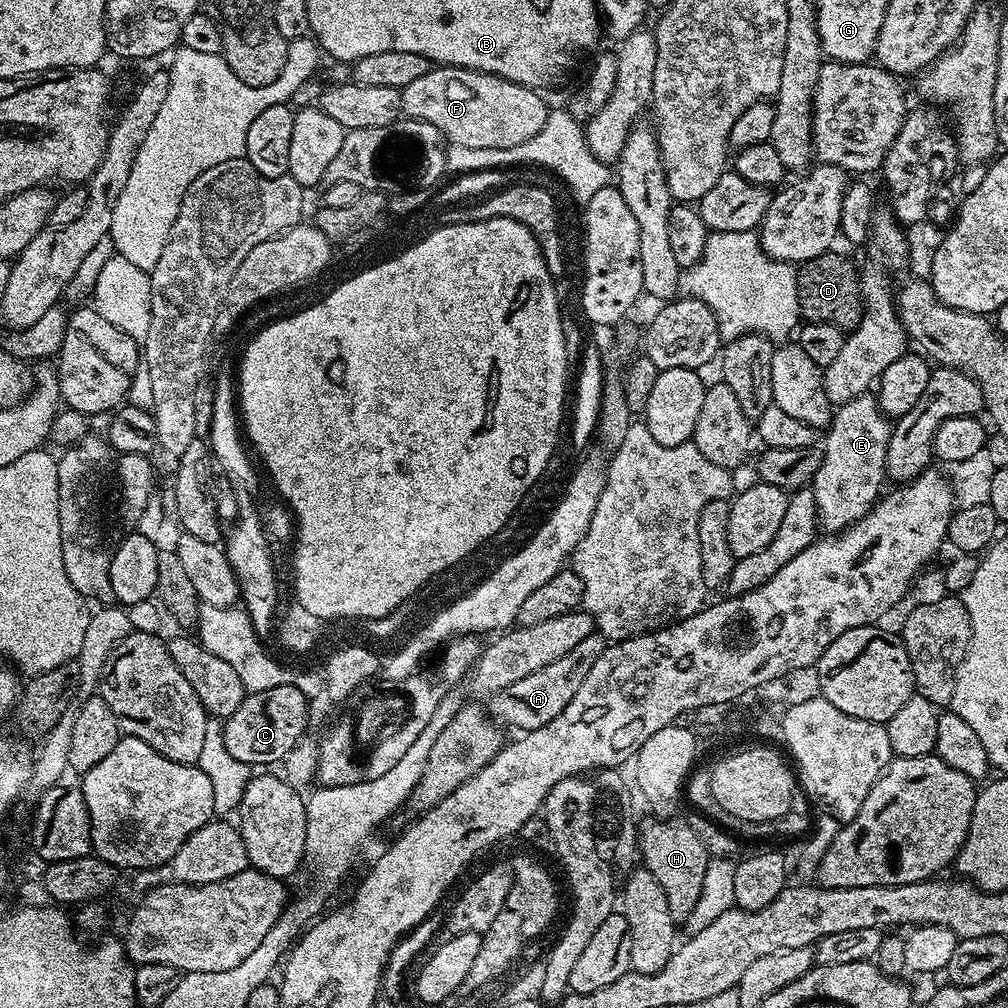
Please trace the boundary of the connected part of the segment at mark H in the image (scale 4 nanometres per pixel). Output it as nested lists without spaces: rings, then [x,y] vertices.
[[[648,818],[648,821],[645,824],[643,821],[638,828],[638,856],[643,867],[648,868],[650,874],[654,874],[658,886],[662,886],[672,917],[678,922],[687,921],[694,908],[698,906],[703,878],[710,861],[708,848],[702,842],[702,838],[698,838],[687,819]]]

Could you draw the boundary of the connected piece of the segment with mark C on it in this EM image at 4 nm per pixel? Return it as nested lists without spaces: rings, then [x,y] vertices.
[[[296,684],[270,686],[270,690],[248,692],[242,706],[223,721],[222,731],[226,750],[238,762],[249,766],[256,764],[279,765],[294,746],[305,739],[308,728],[308,696]]]

